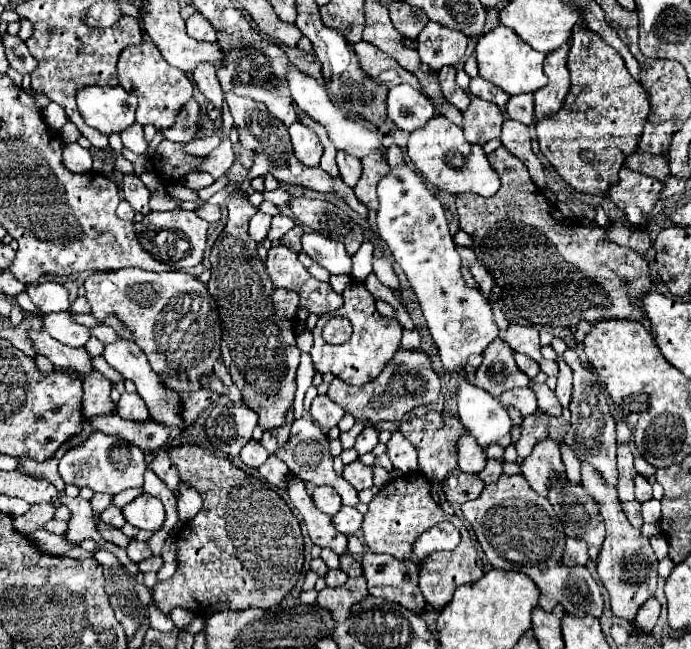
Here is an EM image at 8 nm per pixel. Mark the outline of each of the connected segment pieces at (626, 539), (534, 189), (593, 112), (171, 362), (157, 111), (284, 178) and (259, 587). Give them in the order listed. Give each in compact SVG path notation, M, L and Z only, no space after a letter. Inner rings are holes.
M580 462L580 474L582 474L582 486L588 492L588 496L592 496L600 508L600 514L604 518L606 524L606 540L602 544L600 556L598 556L598 576L604 582L608 594L610 594L610 608L614 612L616 618L626 620L628 624L634 624L638 608L654 596L656 592L656 584L658 584L658 572L656 572L656 556L654 550L650 546L650 542L640 534L638 528L630 526L630 522L626 520L622 508L620 508L620 500L616 494L616 488L610 488L602 476L598 474L598 470L594 470L592 464Z
M504 146L488 154L492 168L498 172L502 186L496 196L480 198L472 194L458 194L456 206L460 216L460 228L474 238L472 250L478 260L482 260L494 274L500 288L500 304L512 316L526 318L536 326L576 326L578 322L598 322L610 318L638 320L650 330L650 322L644 320L642 308L636 304L640 294L644 296L650 286L648 262L630 248L614 244L598 224L588 228L576 220L564 218L558 208L554 208L540 188L530 180L526 166L506 152Z
M580 26L574 28L572 46L560 46L546 56L544 74L548 76L548 86L534 92L536 120L540 120L536 122L540 152L576 192L608 196L610 184L618 182L618 170L638 148L644 122L650 114L646 90L630 76L622 56L614 48L598 34L586 32ZM566 60L570 62L570 76Z
M122 268L122 270L118 270L118 272L94 272L94 274L90 274L90 276L86 278L84 286L86 286L86 300L88 300L88 304L92 306L92 316L94 316L98 322L104 322L104 318L106 318L108 314L118 316L118 318L122 320L122 324L124 324L128 330L134 332L134 342L136 342L136 344L142 348L142 352L148 356L148 360L150 360L150 364L152 364L152 370L156 370L156 372L164 378L164 382L168 384L168 388L172 388L172 390L176 390L176 392L182 392L182 388L186 388L188 392L200 390L200 382L198 382L200 374L212 372L214 360L220 358L220 334L222 334L222 332L220 332L220 320L218 320L216 302L214 302L214 298L210 296L208 288L206 288L198 278L194 278L194 276L186 274L186 272L162 272L162 274L156 274L156 272L140 270L140 268Z
M144 42L140 46L130 46L122 50L118 60L118 82L126 92L132 92L138 96L138 110L136 110L136 122L146 126L152 124L156 130L164 130L174 126L174 120L184 108L184 104L194 94L194 84L182 70L170 66L158 48L152 42Z
M226 94L226 100L228 100L228 106L232 110L234 124L238 128L242 146L254 152L254 166L250 168L246 182L250 182L256 176L262 176L262 174L268 174L270 172L278 182L298 184L298 186L304 186L308 190L322 192L322 194L336 194L356 214L360 214L362 218L368 218L368 212L370 210L368 208L362 208L362 202L354 196L354 190L348 184L344 184L344 180L340 176L330 176L320 166L310 168L310 166L304 166L300 160L296 160L296 156L292 154L292 148L290 148L290 136L288 136L286 126L276 116L272 116L262 102L254 102L250 98L240 98L240 96L234 96L234 94Z
M178 446L170 450L170 458L180 472L180 480L200 492L204 506L190 522L186 522L196 524L196 528L186 526L178 534L178 570L170 580L158 582L154 586L156 606L164 614L170 614L172 608L180 606L200 616L212 616L220 610L270 610L278 606L296 586L304 566L304 540L300 524L288 504L262 480L248 476L228 458L218 458L210 450L202 450L200 446Z

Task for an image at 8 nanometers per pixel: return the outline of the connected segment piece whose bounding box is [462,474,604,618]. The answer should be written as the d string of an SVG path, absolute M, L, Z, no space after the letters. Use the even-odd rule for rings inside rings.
M502 476L496 484L484 486L482 494L462 506L464 520L472 526L478 544L486 560L494 568L514 570L530 576L540 588L540 606L552 612L556 604L572 616L594 616L604 614L602 592L586 568L566 568L562 562L564 554L564 526L554 514L552 504L538 496L524 476Z

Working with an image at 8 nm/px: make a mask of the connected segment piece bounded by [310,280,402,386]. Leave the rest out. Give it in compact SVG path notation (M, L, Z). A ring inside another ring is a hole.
M350 282L346 286L346 290L342 292L344 296L344 306L338 308L338 314L348 318L352 322L352 328L354 328L354 334L348 342L340 344L340 346L332 346L332 344L326 344L324 338L322 338L322 328L324 328L326 322L332 318L336 312L330 312L320 316L316 328L314 328L314 346L312 346L312 362L314 362L314 368L318 372L332 372L336 378L340 378L342 382L346 384L352 384L352 386L362 386L362 384L368 384L370 380L374 380L382 368L386 368L386 362L392 360L394 352L398 350L400 346L400 338L402 338L402 326L396 318L388 318L388 316L382 316L378 310L376 310L376 300L374 296L366 290L366 286L362 282Z

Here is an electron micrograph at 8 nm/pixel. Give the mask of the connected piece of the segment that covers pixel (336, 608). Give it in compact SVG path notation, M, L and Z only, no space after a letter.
M360 576L360 578L348 578L348 582L338 588L324 588L318 594L318 604L324 606L326 610L334 612L332 616L338 622L342 622L342 620L346 620L346 616L350 616L350 608L366 596L368 596L366 578Z

